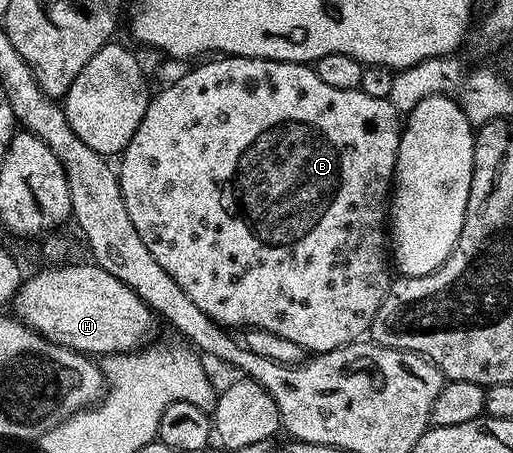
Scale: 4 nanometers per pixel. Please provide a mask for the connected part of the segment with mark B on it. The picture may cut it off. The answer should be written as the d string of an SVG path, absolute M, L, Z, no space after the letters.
M242 55L210 59L213 59L210 63L199 64L194 71L193 68L186 70L183 77L172 80L158 95L156 92L150 98L143 121L139 121L139 129L135 129L131 141L120 152L121 192L135 233L139 233L143 245L151 249L151 257L175 277L179 289L183 289L183 293L187 293L209 319L226 329L258 327L267 333L287 337L287 341L295 341L295 345L304 347L309 353L330 351L358 342L368 332L379 305L383 305L383 297L389 292L391 282L391 263L387 258L387 204L397 170L397 150L403 126L399 112L388 99L367 97L367 93L360 89L348 91L327 85L312 66L304 63L252 59Z

